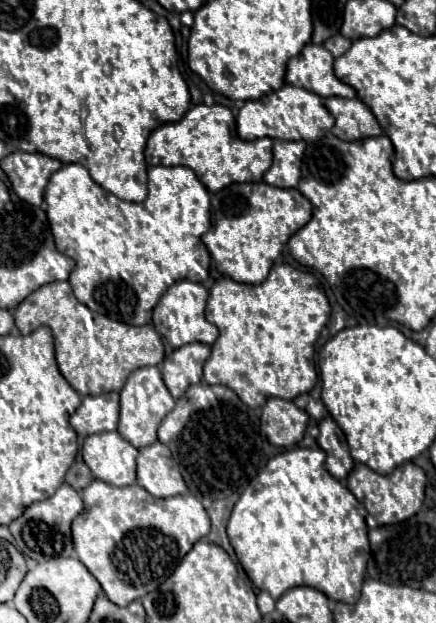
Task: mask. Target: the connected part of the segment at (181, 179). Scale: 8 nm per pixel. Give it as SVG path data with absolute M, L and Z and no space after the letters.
M65 164L57 170L45 190L47 218L57 244L57 250L77 262L71 272L69 284L75 298L89 310L109 316L111 320L131 326L143 326L151 322L153 308L165 290L177 280L205 282L209 276L211 256L205 250L201 236L211 226L211 202L209 190L199 182L195 172L185 166L153 166L149 168L149 196L143 204L121 202L117 196L103 190L81 164Z

